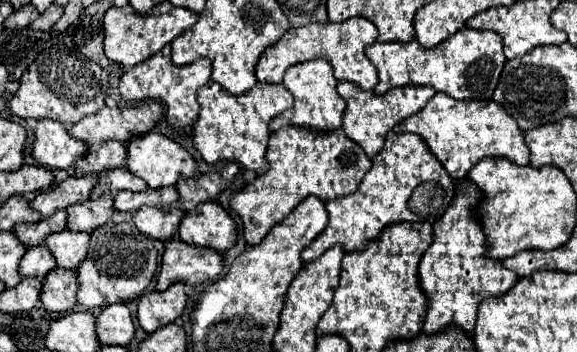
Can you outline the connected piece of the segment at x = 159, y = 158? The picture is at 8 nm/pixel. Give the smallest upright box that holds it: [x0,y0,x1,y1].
[126,131,198,189]

